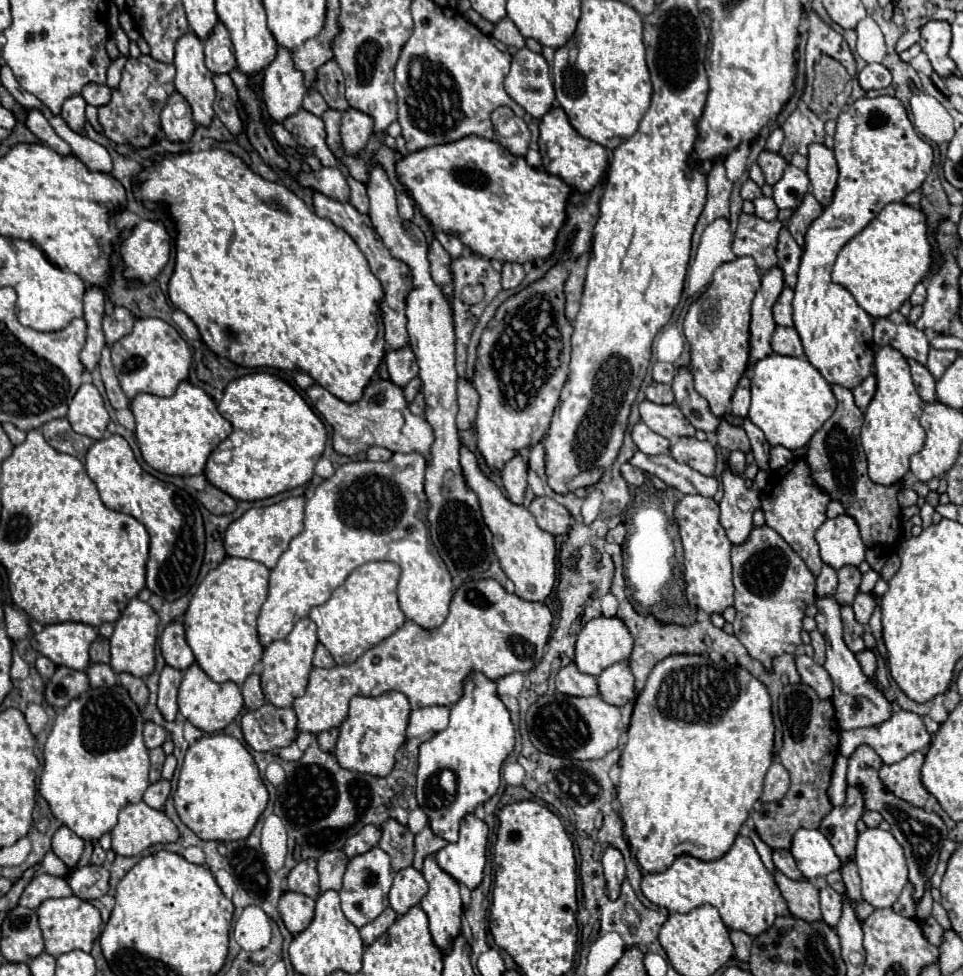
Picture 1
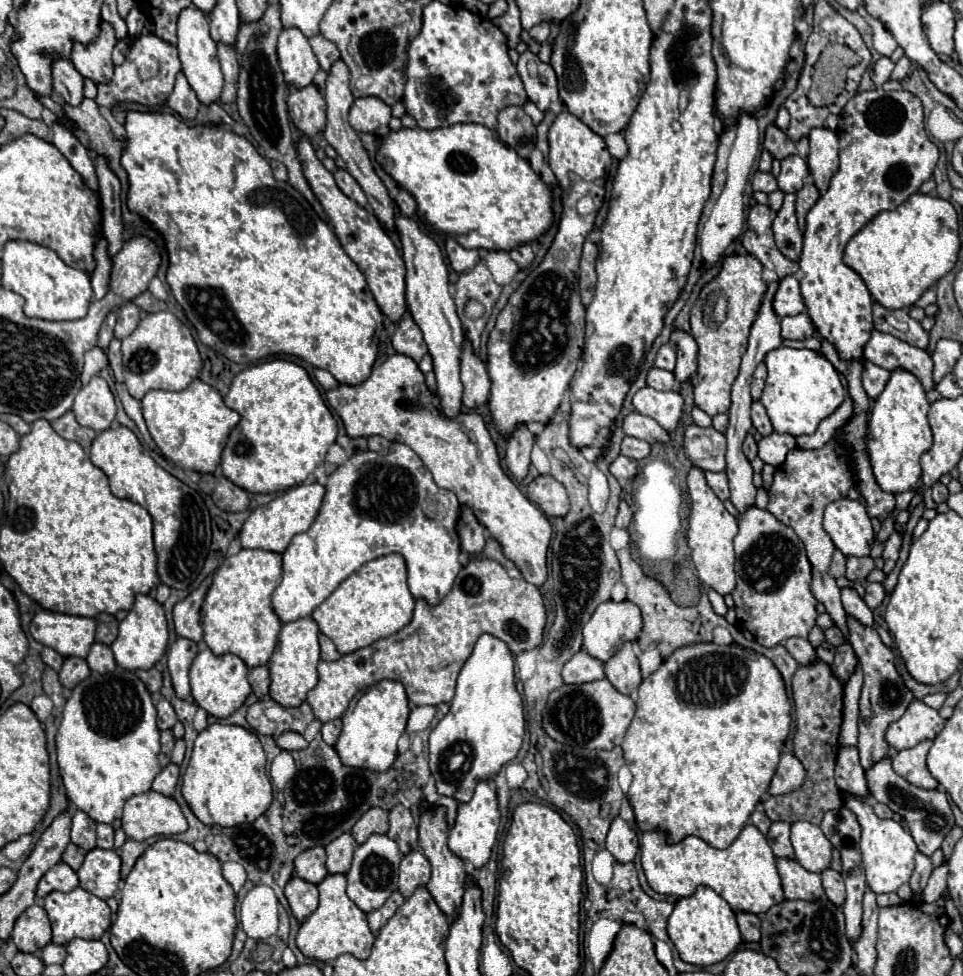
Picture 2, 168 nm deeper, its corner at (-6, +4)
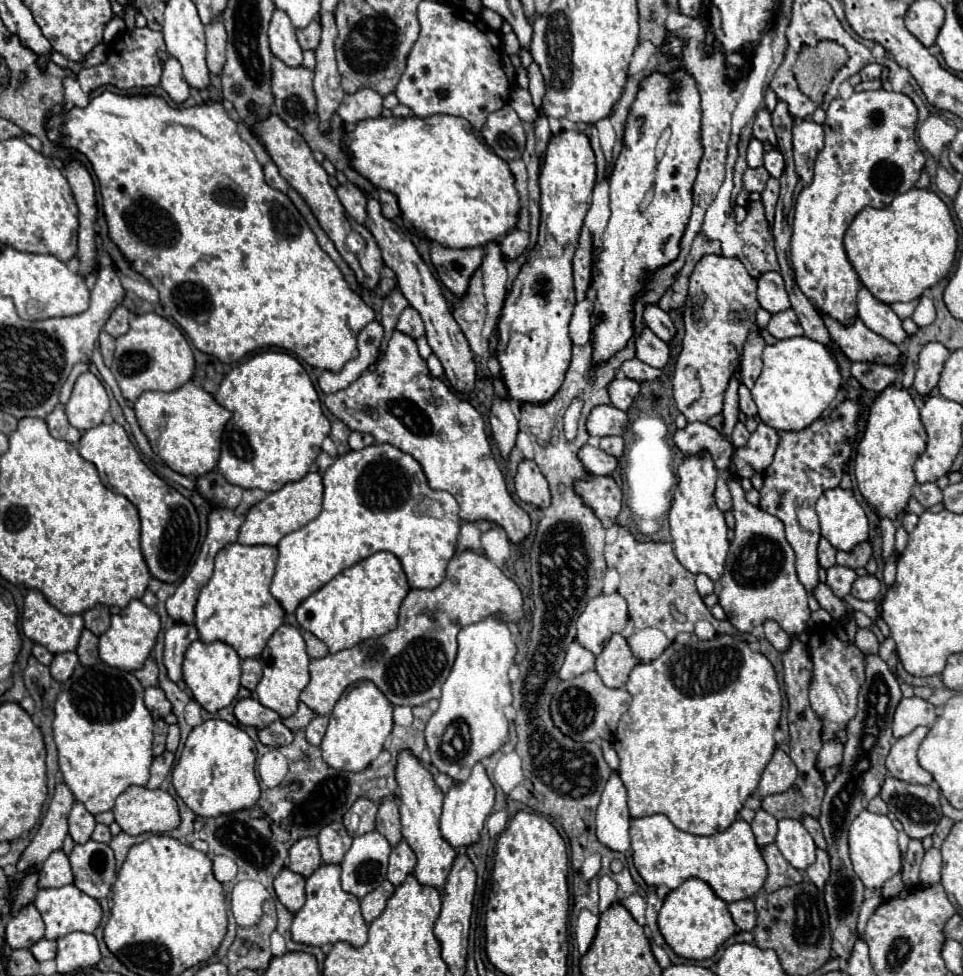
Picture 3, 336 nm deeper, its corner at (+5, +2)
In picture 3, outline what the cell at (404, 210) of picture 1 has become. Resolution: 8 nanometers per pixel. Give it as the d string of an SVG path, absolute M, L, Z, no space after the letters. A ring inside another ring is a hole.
M379 191L379 201L381 201L381 207L383 207L383 215L387 219L395 219L399 215L397 197L391 191Z

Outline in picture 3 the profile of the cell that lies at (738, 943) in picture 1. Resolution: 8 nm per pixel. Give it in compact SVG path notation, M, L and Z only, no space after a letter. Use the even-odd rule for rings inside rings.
M751 899L729 903L727 909L729 909L735 925L741 931L753 931L753 927L755 927L755 907L753 907L753 901Z

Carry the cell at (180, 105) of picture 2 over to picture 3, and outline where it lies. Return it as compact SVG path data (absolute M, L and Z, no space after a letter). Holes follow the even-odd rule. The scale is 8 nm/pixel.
M169 57L163 65L163 77L161 77L161 87L167 91L167 95L175 101L175 103L183 103L189 97L189 85L183 79L181 73L181 65L177 63L177 59Z

